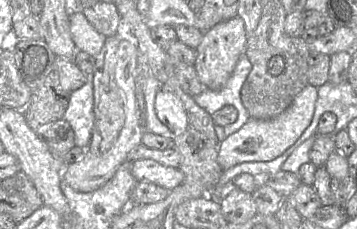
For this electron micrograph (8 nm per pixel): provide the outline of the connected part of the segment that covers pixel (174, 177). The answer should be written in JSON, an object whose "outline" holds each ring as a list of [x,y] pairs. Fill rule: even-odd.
{"outline":[[[152,159],[132,161],[131,173],[137,181],[149,181],[169,191],[181,185],[184,180],[184,174],[179,168],[164,166]]]}

